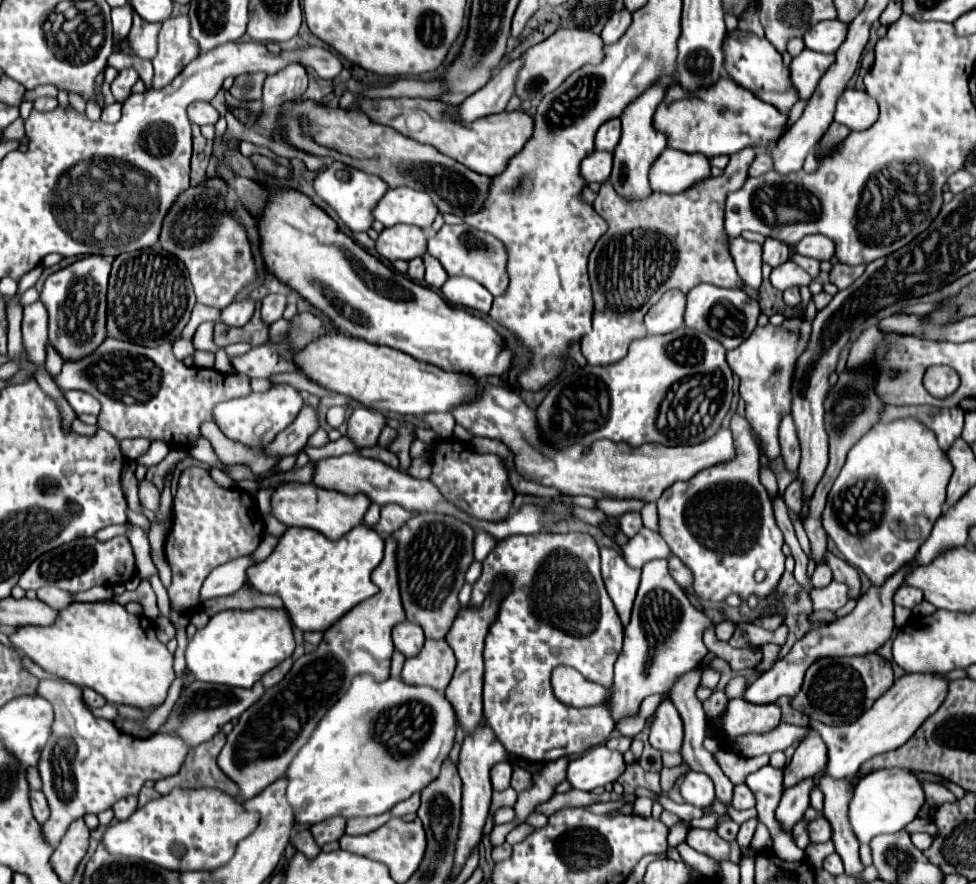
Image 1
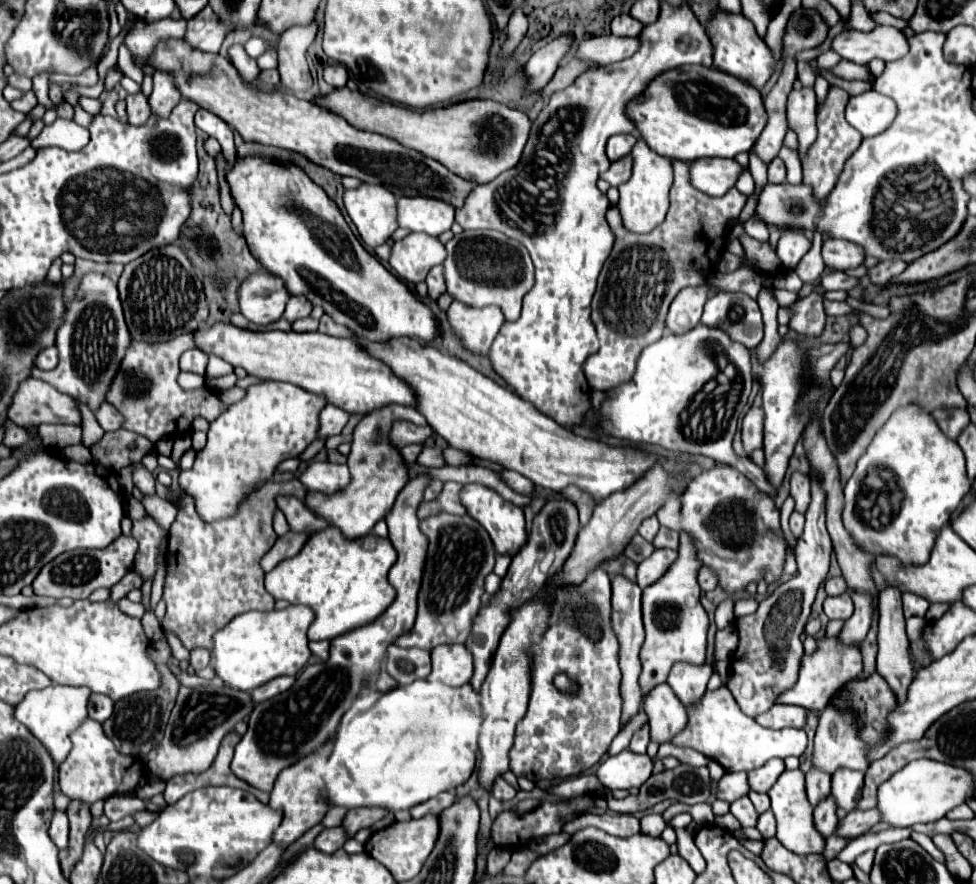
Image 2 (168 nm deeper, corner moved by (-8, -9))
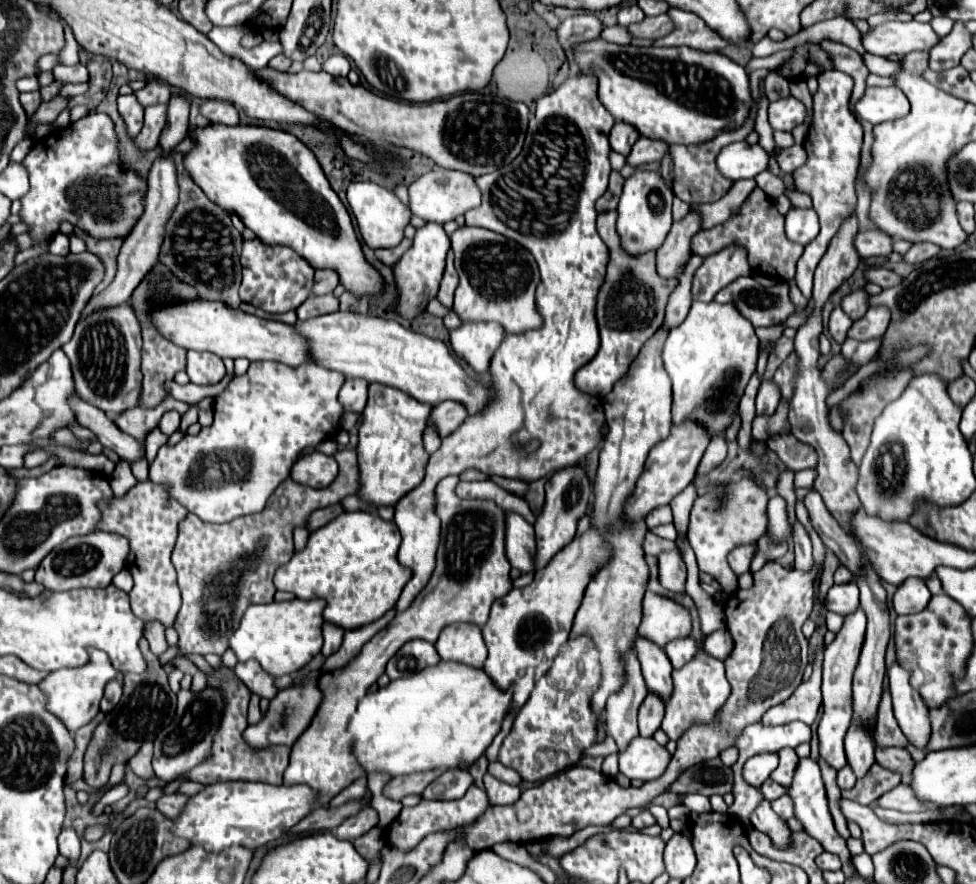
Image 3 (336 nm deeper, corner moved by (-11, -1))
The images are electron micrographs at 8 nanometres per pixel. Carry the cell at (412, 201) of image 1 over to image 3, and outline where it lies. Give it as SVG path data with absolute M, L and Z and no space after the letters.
M436 168L426 172L424 176L420 176L416 182L410 184L408 188L410 194L410 210L412 214L420 216L426 222L450 222L456 216L468 212L470 208L480 206L480 190L474 182L474 178L470 174L460 174L454 170L444 170L444 168Z

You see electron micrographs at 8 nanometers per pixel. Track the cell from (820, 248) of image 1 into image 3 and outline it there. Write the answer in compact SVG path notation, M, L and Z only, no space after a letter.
M860 230L854 238L854 248L860 258L886 256L892 252L892 238L888 238L888 234L880 234L878 230Z

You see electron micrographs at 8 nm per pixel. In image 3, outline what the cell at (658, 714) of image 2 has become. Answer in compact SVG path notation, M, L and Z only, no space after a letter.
M636 638L636 650L642 662L642 674L650 694L656 694L664 704L672 696L672 666L668 656L652 642L644 642L644 638Z

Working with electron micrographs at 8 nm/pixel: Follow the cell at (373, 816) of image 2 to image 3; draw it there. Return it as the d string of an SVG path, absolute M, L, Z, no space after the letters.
M412 774L412 778L394 778L390 780L382 794L390 800L402 800L404 796L410 796L410 794L422 794L422 790L440 774Z

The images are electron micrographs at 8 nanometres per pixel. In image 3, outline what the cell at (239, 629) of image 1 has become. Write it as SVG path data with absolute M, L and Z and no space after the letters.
M288 600L248 606L240 626L230 636L230 650L238 662L256 660L268 674L284 676L302 670L322 648L322 610L324 600Z

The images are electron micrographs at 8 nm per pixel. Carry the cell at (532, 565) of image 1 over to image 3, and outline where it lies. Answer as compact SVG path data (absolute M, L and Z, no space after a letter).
M590 634L566 640L546 676L540 678L540 684L534 686L528 702L516 714L512 730L502 742L498 760L504 766L514 768L528 782L546 780L552 774L578 764L584 750L596 744L598 728L606 726L604 714L592 710L592 694L602 684L600 672L598 648Z

